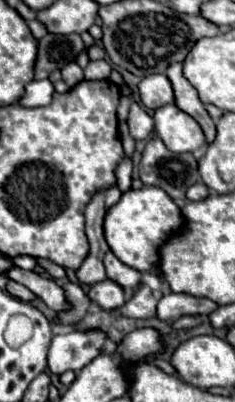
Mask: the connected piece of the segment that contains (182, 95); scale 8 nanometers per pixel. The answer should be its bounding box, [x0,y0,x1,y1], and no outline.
[166,63,216,143]

